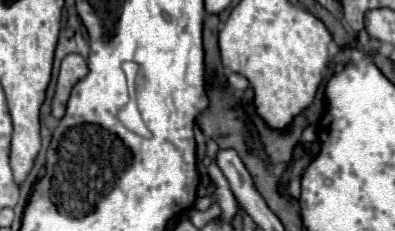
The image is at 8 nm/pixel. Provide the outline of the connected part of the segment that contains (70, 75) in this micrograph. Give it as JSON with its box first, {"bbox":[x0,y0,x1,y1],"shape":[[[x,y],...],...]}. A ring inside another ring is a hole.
{"bbox":[53,54,89,120],"shape":[[[69,54],[61,62],[61,72],[59,72],[59,80],[57,80],[57,92],[55,92],[55,98],[53,98],[53,116],[57,120],[61,120],[63,114],[65,114],[71,88],[83,76],[87,76],[87,72],[89,72],[87,60],[83,56],[79,56],[79,54]]]}

